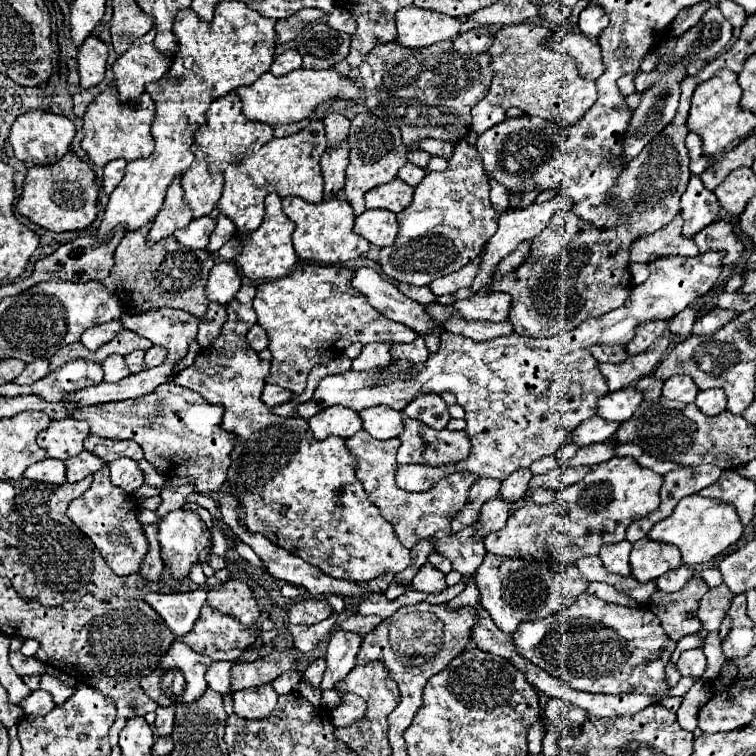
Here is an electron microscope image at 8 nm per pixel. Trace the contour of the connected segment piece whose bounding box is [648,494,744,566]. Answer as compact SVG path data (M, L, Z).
M694 494L682 498L668 518L652 526L648 536L656 542L676 546L682 554L682 562L686 566L694 566L710 562L714 556L724 552L730 544L734 544L742 536L742 530L744 526L740 524L738 514L730 504L712 502L712 498L702 498L700 494Z

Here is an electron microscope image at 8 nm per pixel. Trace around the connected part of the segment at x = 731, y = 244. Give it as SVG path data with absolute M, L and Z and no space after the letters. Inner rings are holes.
M716 220L712 222L712 226L706 226L706 230L696 234L694 242L700 248L700 252L708 252L708 250L724 252L722 266L732 266L744 250L740 238L732 232L732 226L724 220Z

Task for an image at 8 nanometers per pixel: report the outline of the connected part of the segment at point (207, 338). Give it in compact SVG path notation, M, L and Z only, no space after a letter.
M210 302L208 304L208 312L204 314L204 318L200 318L200 324L198 324L196 342L198 342L198 346L202 350L212 346L212 342L218 338L220 328L222 328L224 322L226 322L226 306Z

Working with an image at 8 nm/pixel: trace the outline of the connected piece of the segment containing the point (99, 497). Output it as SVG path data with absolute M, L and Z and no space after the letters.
M108 466L98 470L94 474L92 486L78 496L74 502L68 506L68 518L94 542L94 546L100 550L102 558L108 562L114 574L118 576L130 576L138 572L138 566L148 552L148 542L142 532L142 524L138 522L138 506L132 494L120 490L110 482Z

